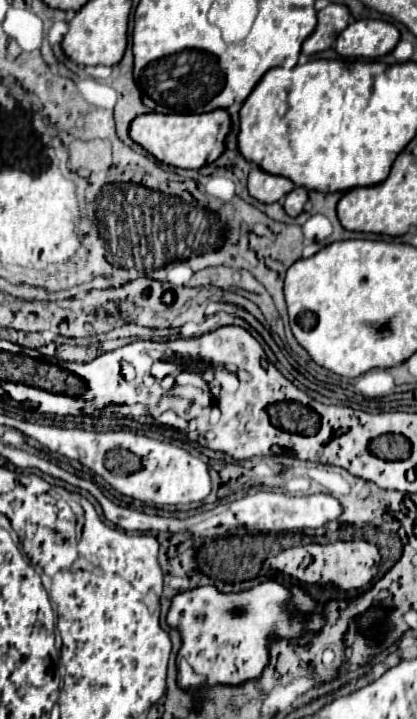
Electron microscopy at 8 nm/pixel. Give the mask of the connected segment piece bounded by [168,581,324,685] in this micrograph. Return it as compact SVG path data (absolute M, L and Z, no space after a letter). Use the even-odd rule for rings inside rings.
M264 581L242 593L220 593L214 585L178 593L172 599L168 625L182 633L180 657L184 657L196 673L204 675L208 685L238 685L244 679L260 677L268 661L272 633L278 639L292 639L300 637L302 631L320 631L324 625L322 617L312 617L308 621L290 619L286 609L288 597L288 589L276 581Z

